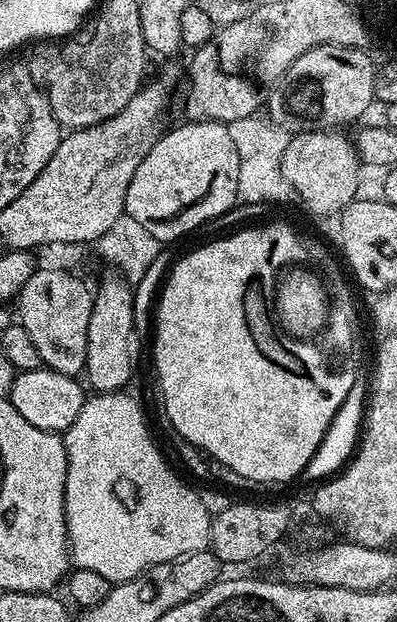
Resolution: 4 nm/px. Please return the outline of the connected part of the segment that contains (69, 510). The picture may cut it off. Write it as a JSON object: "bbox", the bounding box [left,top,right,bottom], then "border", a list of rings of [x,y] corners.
{"bbox":[64,392,211,583],"border":[[[129,392],[94,393],[87,396],[84,407],[80,407],[80,415],[76,415],[76,423],[68,427],[64,434],[66,443],[66,535],[70,539],[70,556],[73,564],[79,569],[97,571],[104,575],[112,583],[127,581],[136,575],[140,575],[153,565],[159,565],[165,561],[177,561],[179,557],[187,557],[189,553],[200,553],[210,549],[210,518],[211,515],[200,503],[200,495],[195,486],[185,485],[174,474],[172,466],[166,462],[164,454],[158,450],[150,429],[146,426],[146,413],[142,405],[134,397],[129,397]]]}

